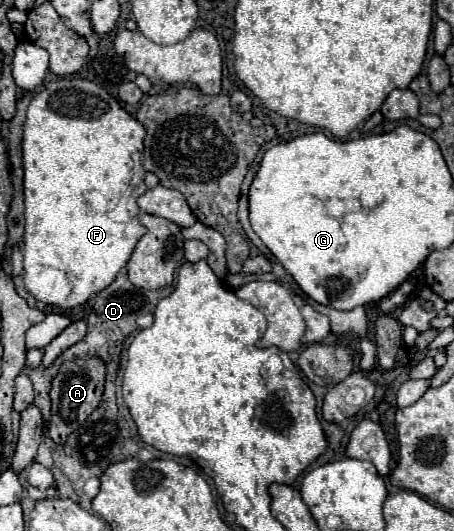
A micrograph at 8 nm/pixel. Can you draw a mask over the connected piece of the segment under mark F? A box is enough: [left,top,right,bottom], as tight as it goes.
[22,78,147,310]

